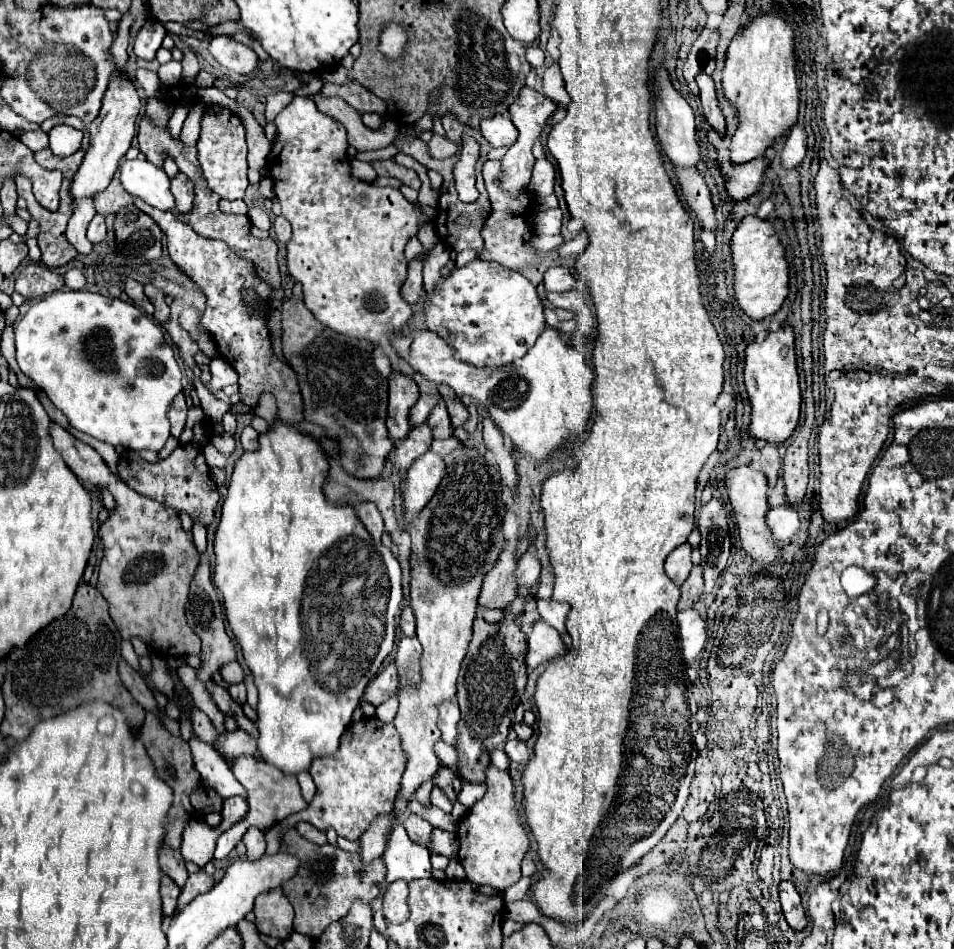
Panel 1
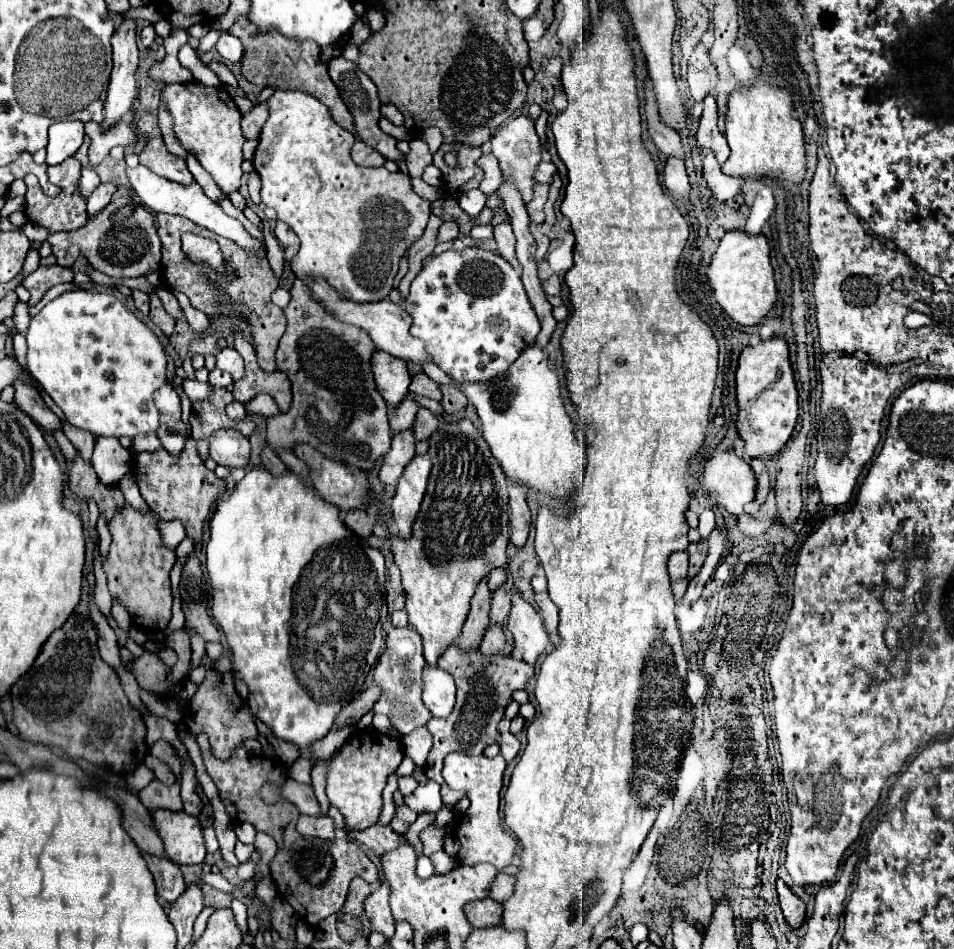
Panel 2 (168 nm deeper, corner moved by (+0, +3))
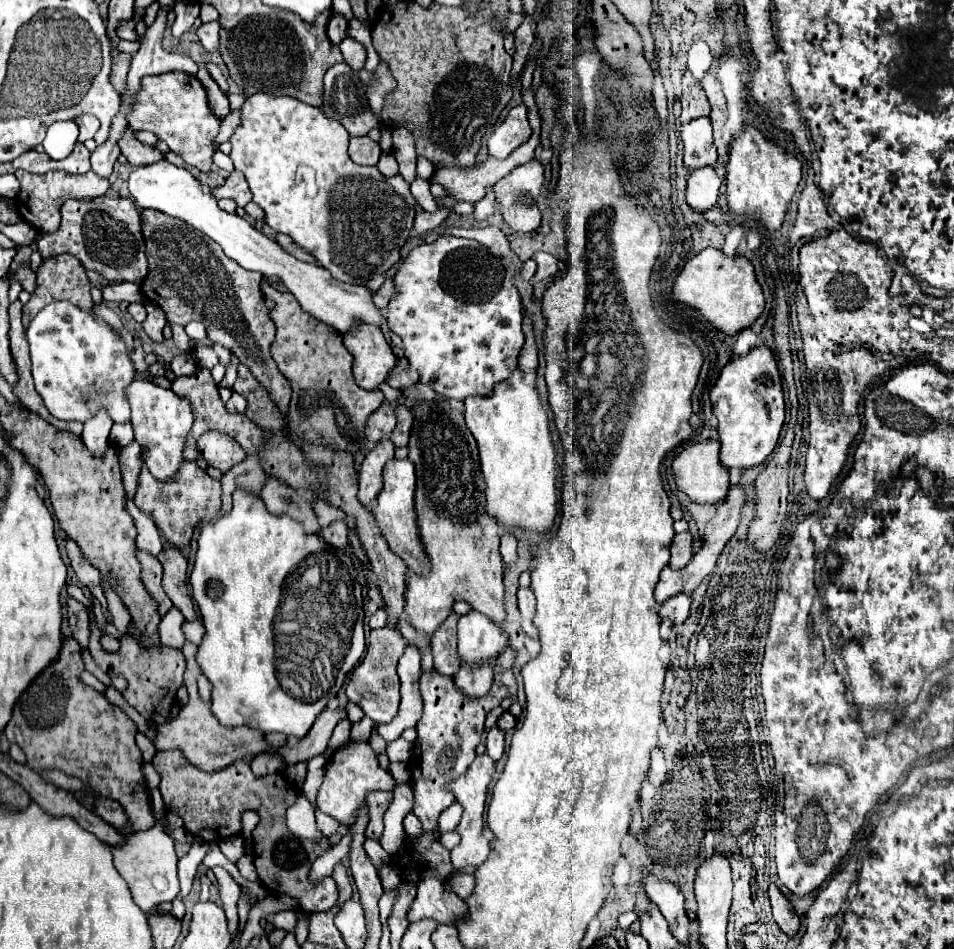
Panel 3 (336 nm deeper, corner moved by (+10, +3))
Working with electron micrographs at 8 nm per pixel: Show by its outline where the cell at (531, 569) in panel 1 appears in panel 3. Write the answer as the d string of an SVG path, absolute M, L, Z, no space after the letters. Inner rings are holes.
M477 610L461 616L457 636L461 660L469 664L479 664L487 658L499 656L507 644L507 636L501 626L495 626L495 622Z

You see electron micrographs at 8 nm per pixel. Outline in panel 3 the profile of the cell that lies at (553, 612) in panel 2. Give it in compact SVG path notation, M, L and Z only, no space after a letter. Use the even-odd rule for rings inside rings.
M519 600L519 612L521 612L521 628L525 630L525 634L531 638L537 638L539 632L533 626L533 616L537 612L535 600Z

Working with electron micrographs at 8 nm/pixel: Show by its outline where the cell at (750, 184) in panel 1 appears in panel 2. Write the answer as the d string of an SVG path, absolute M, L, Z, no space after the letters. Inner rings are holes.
M707 154L703 160L703 178L705 178L713 198L719 202L731 200L743 182L741 178L731 178L731 176L723 174L721 166L713 154Z

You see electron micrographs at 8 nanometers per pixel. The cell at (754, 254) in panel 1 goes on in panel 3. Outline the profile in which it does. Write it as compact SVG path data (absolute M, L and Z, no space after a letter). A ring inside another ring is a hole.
M717 248L701 250L683 266L675 280L673 294L679 302L697 308L717 330L729 336L749 328L765 308L765 298L751 260L745 256L727 256Z

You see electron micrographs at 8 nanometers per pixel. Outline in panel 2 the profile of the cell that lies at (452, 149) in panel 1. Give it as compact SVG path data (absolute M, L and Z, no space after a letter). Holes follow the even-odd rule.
M413 138L409 140L409 154L405 156L407 158L407 168L409 168L409 176L415 178L415 176L421 176L423 170L433 162L433 156L429 154L429 148L427 148L427 142L423 138Z

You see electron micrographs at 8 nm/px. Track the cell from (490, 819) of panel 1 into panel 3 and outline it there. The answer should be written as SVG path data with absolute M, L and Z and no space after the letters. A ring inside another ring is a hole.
M483 754L483 756L477 756L473 760L473 764L469 766L469 770L461 776L457 776L451 784L449 784L449 790L455 794L455 800L463 806L463 816L461 816L461 822L459 826L455 828L457 834L461 836L461 842L459 846L455 846L451 850L451 864L455 868L465 868L465 866L481 866L489 854L491 854L491 844L483 838L483 810L485 810L485 798L487 798L487 786L491 782L491 774L495 770L495 762L491 756Z

